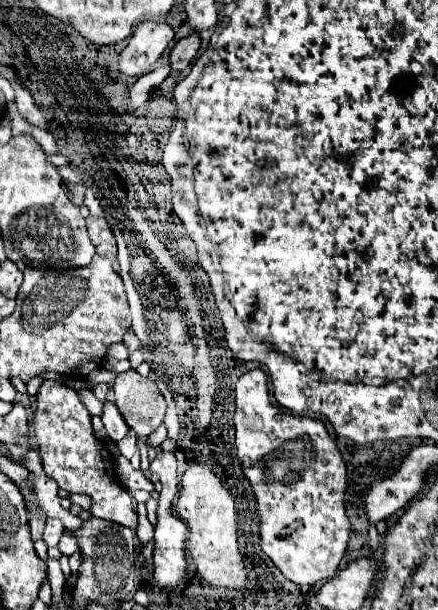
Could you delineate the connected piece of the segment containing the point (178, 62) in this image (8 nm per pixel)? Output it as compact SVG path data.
M197 32L189 34L187 38L181 38L175 48L171 50L169 58L171 58L171 66L173 70L183 70L187 68L195 58L197 58L197 52L201 48L201 38Z

